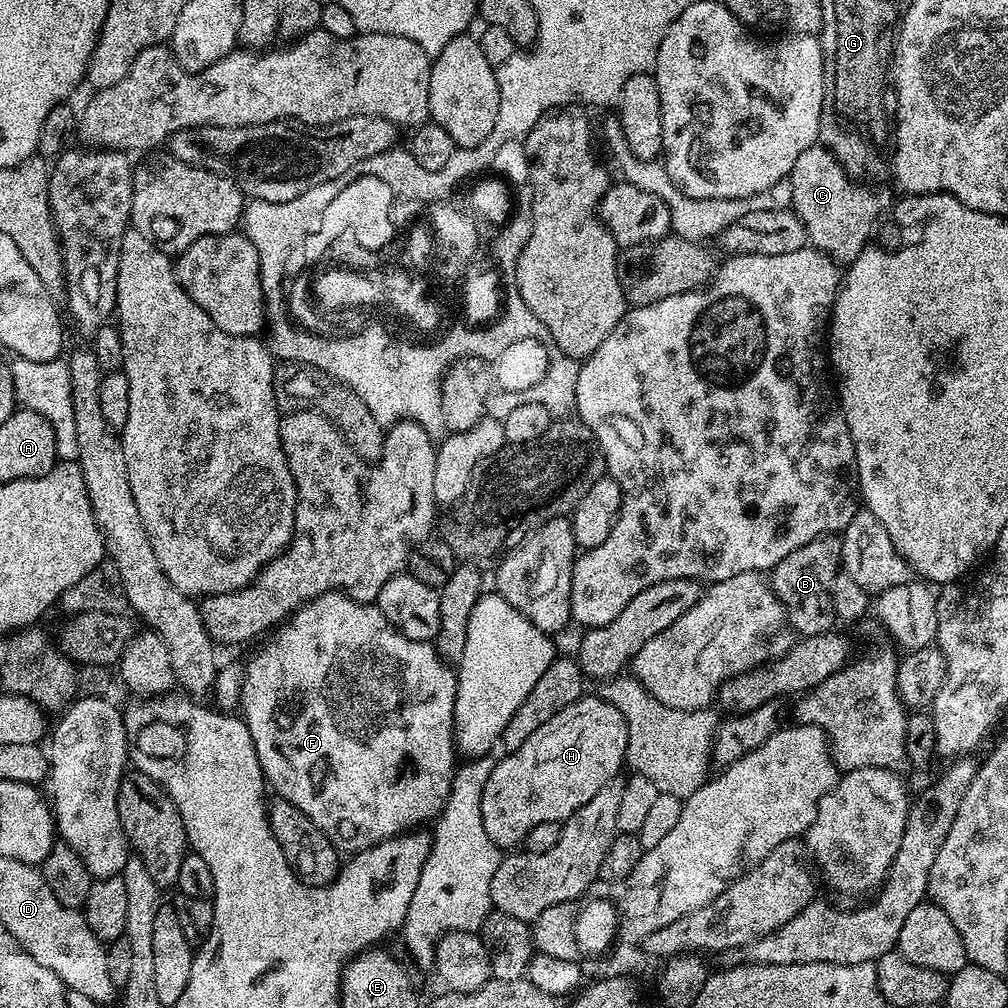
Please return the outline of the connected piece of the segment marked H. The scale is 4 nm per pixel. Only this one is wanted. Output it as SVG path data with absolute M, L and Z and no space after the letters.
M585 695L578 702L564 707L543 723L518 750L501 755L494 770L490 770L490 779L482 792L482 826L490 834L501 850L512 850L523 845L526 834L542 822L560 824L570 819L598 790L605 788L612 780L621 775L620 767L625 767L628 755L628 727L626 718L609 700L601 700L599 695Z

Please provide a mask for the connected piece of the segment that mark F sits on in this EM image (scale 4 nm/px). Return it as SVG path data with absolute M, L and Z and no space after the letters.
M339 590L324 592L310 603L304 604L264 642L265 644L249 658L248 664L243 665L244 681L238 708L242 713L244 725L250 730L260 768L271 791L273 788L279 799L298 806L298 810L302 810L302 814L306 814L306 818L310 818L310 822L314 822L318 830L327 834L333 846L344 854L361 852L383 840L419 829L427 820L428 823L435 821L444 809L444 803L452 789L452 778L458 767L456 731L452 729L456 673L441 660L435 647L429 641L411 640L396 631L395 626L375 603L363 604L351 600L347 592Z

